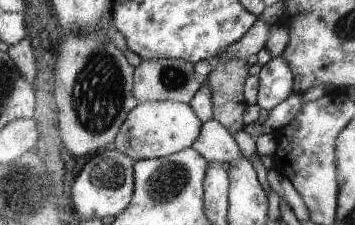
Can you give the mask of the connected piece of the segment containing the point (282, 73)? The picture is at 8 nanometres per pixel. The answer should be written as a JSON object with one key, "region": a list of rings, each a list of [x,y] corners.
{"region":[[[283,55],[271,58],[263,65],[258,76],[258,105],[269,111],[293,93],[295,76]]]}

